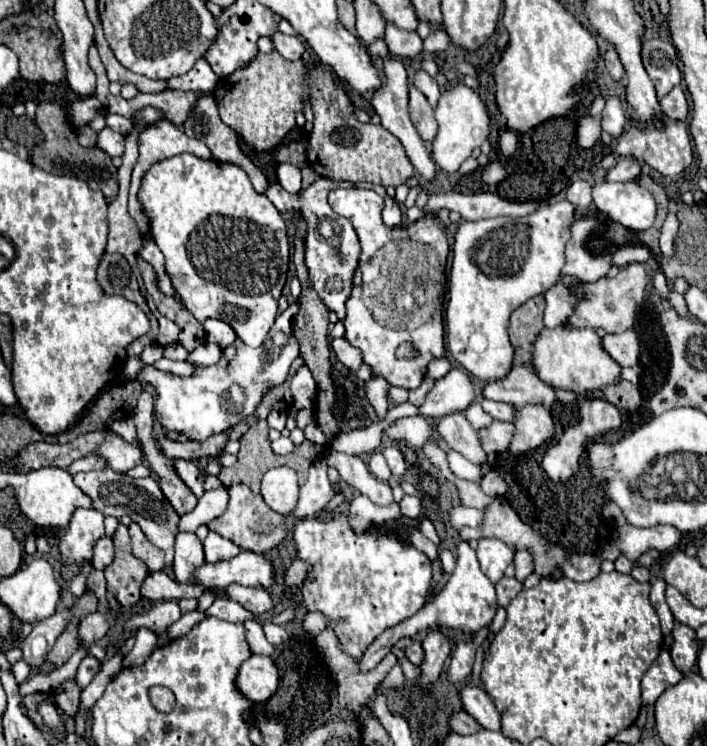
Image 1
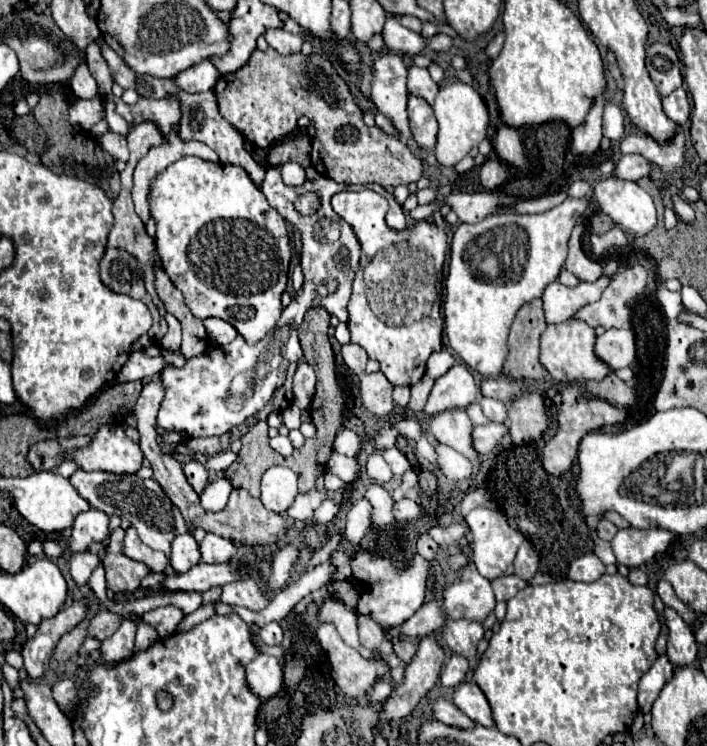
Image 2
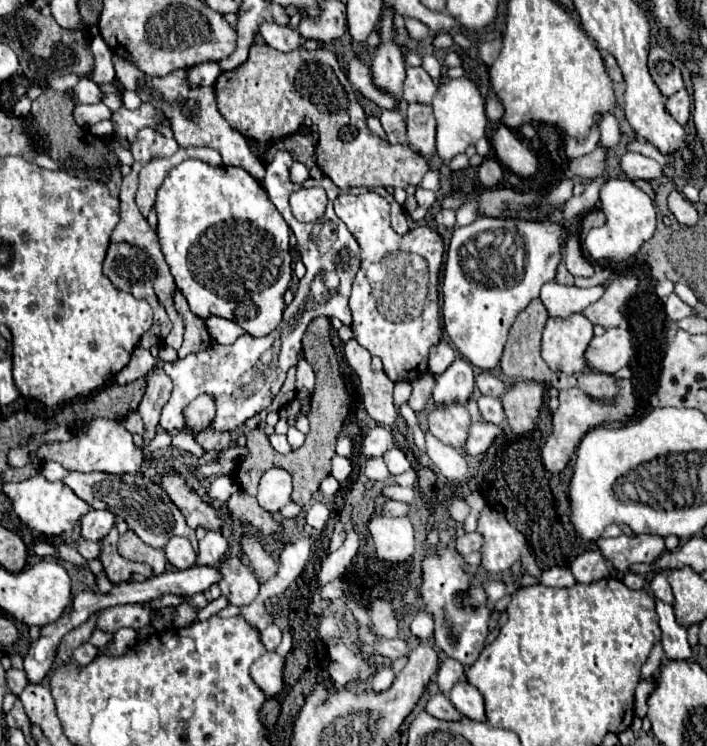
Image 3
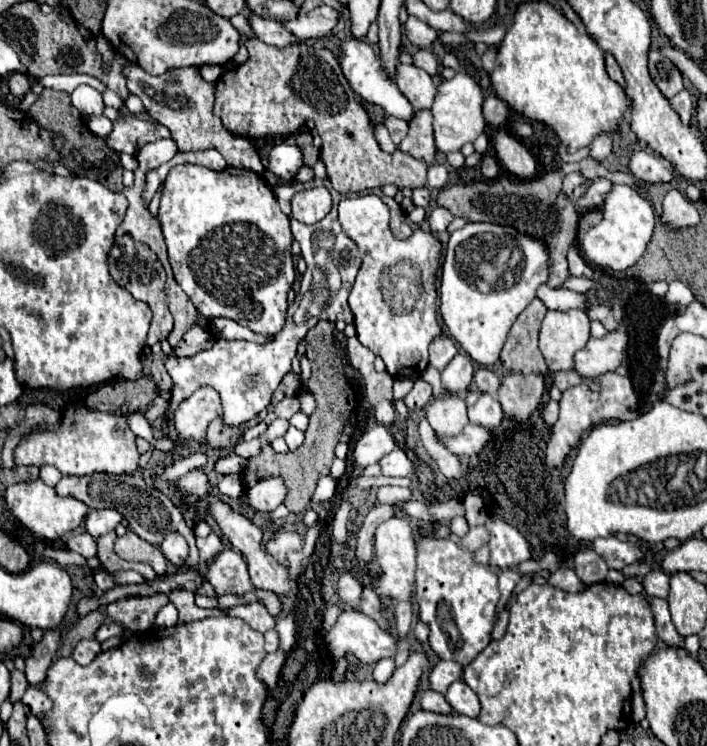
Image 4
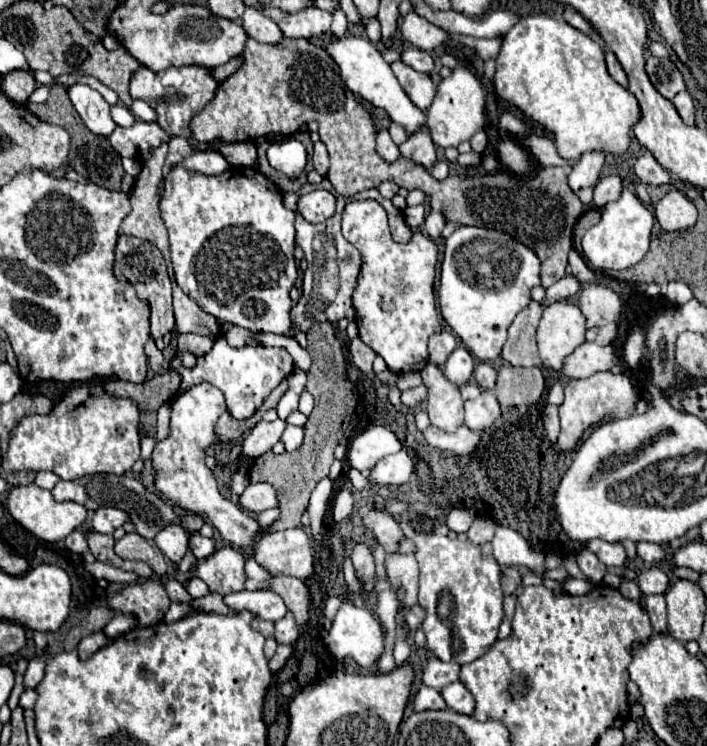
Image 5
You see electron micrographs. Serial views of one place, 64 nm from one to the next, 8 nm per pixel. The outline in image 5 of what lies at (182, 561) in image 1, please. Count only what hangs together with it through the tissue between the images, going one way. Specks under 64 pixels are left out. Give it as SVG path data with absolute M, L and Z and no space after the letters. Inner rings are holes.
M166 524L154 536L154 544L172 562L180 562L182 556L186 554L186 550L188 550L188 534L178 524Z

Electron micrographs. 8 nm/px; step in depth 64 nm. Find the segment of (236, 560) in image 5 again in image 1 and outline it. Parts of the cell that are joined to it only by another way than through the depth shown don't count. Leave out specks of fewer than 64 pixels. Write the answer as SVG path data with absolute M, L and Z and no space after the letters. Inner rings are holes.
M230 584L226 588L226 596L228 600L238 602L240 606L244 606L246 610L250 610L252 614L260 614L266 612L274 606L270 594L264 588L252 588L252 586L240 586L240 584Z

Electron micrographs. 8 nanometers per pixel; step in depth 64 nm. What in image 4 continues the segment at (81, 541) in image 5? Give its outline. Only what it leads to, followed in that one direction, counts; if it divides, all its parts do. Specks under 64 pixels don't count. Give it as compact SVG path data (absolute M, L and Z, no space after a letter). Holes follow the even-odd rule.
M88 532L82 534L70 534L66 540L68 550L74 550L78 554L82 554L84 558L92 558L96 556L96 542L92 536L88 536Z

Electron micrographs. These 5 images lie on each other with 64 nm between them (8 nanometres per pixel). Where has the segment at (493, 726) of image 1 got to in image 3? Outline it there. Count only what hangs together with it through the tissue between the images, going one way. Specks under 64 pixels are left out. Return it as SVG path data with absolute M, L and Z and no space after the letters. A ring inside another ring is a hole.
M466 680L454 684L454 688L450 690L450 702L454 704L454 708L464 714L466 718L484 722L486 720L486 712L484 712L484 700L480 696L480 692L468 684Z

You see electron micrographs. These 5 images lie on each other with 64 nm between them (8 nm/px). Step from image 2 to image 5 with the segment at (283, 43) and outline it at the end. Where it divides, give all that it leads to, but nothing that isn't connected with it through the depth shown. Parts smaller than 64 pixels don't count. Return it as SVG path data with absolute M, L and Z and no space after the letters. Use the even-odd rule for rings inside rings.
M246 8L240 20L242 20L242 26L246 28L248 36L258 40L258 42L276 44L282 40L280 28L270 18L266 18L262 12L258 12L254 8Z

